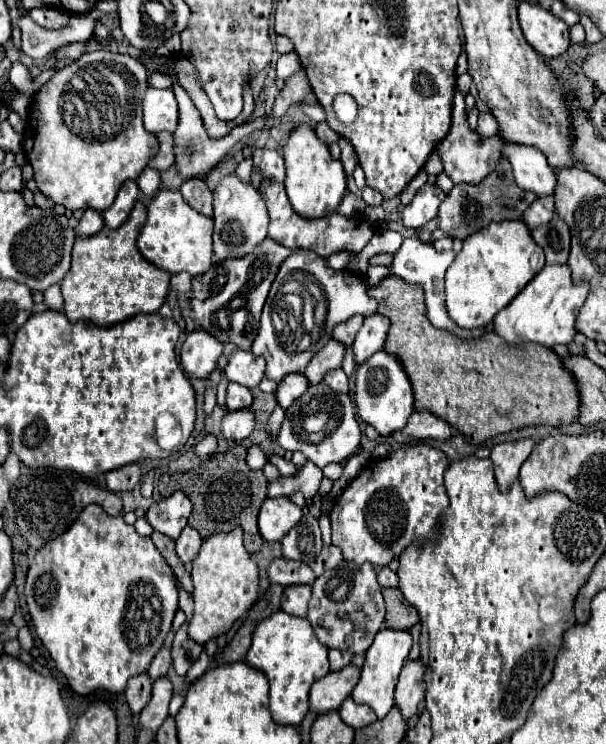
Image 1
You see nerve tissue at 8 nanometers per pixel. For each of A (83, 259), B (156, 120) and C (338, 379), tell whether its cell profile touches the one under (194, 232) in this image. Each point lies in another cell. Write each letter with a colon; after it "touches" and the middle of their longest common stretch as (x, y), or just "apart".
A: touches (142, 254)
B: apart
C: apart

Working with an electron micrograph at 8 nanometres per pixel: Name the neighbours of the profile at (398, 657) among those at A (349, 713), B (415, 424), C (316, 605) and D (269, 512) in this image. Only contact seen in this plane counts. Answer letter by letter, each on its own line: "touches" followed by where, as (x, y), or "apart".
A: touches (365, 704)
B: apart
C: touches (373, 640)
D: apart

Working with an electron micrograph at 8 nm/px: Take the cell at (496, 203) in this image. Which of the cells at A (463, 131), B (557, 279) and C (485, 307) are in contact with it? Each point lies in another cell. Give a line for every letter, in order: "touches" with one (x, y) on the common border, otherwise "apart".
A: touches (482, 179)
B: apart
C: touches (489, 224)

